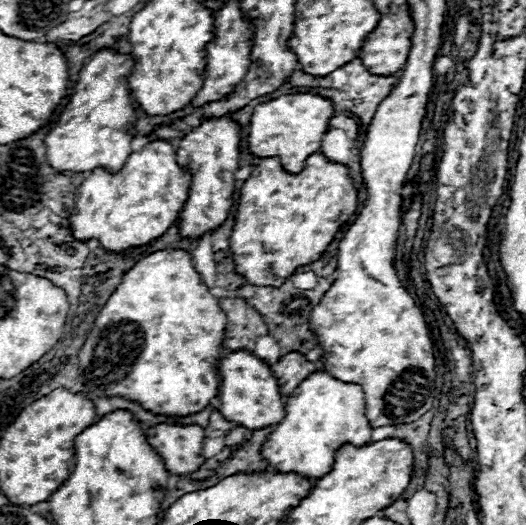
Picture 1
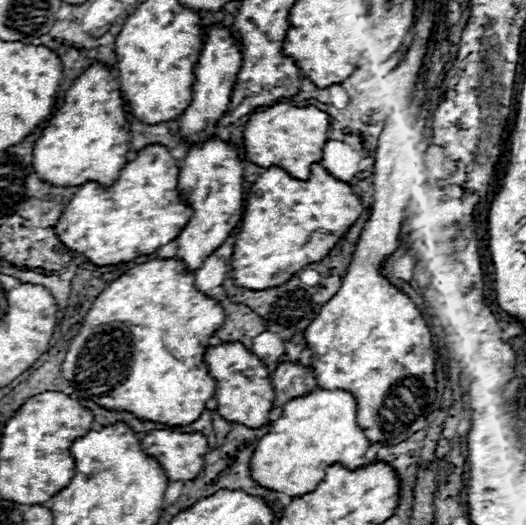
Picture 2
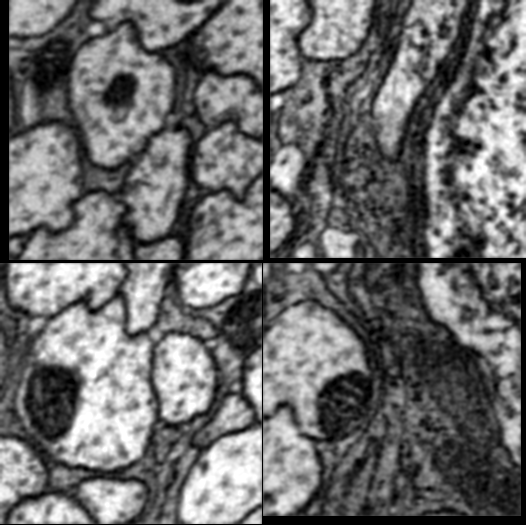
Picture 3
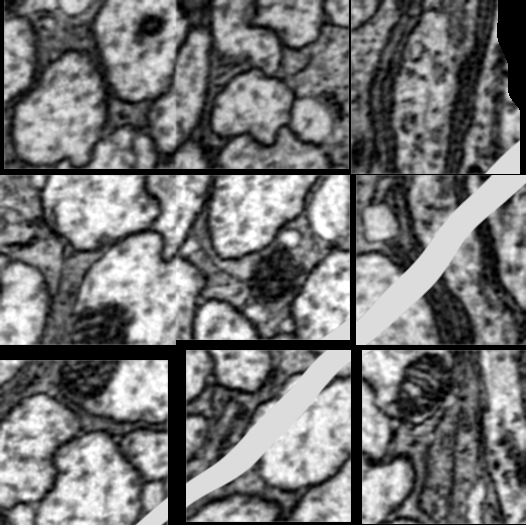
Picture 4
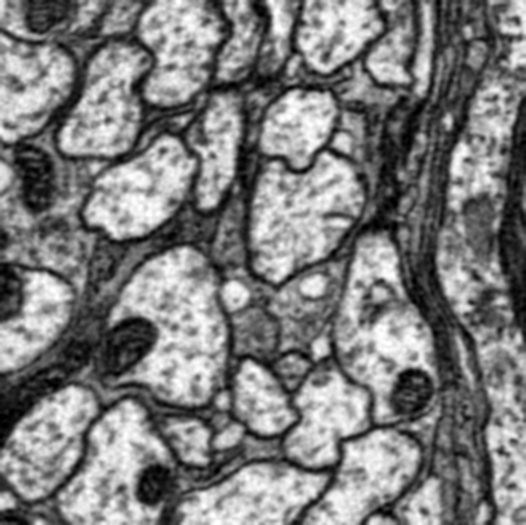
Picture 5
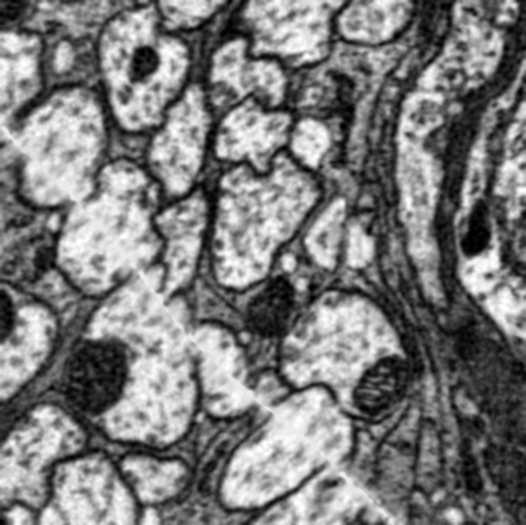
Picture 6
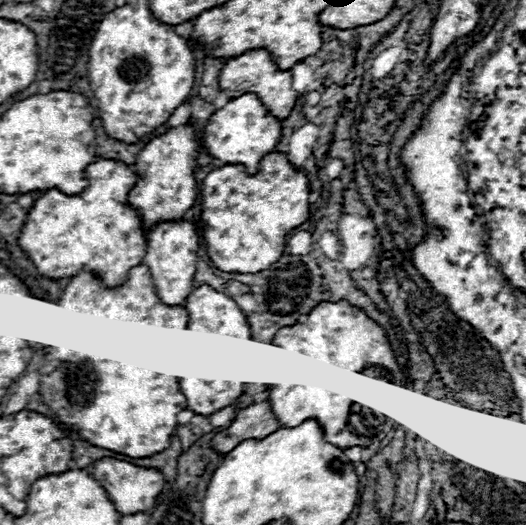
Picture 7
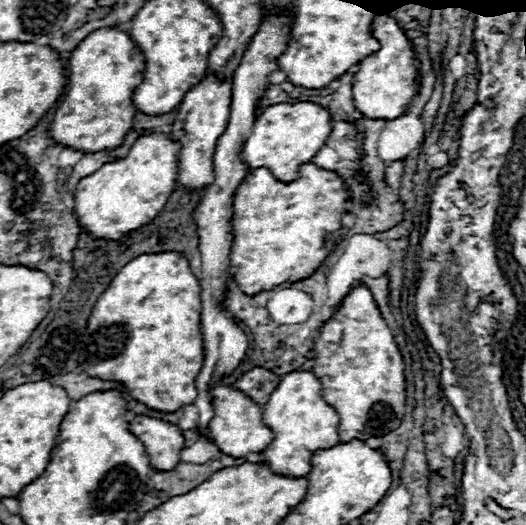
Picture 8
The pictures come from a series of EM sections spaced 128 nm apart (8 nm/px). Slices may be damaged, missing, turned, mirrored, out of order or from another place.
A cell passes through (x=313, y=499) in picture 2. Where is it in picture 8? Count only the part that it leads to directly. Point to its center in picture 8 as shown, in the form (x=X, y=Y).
(x=345, y=484)

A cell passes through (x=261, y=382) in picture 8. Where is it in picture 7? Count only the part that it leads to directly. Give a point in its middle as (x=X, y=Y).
(x=257, y=422)

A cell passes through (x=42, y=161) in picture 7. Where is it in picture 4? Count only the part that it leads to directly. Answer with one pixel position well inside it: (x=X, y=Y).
(x=61, y=120)

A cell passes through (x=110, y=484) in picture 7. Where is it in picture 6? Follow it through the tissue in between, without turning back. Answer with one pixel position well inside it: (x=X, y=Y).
(x=152, y=481)

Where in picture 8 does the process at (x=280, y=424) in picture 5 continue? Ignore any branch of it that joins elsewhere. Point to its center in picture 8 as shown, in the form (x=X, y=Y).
(x=238, y=429)

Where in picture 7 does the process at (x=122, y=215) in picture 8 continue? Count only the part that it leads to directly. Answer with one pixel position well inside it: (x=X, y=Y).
(x=102, y=232)

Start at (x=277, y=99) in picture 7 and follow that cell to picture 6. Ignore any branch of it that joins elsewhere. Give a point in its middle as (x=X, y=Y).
(x=232, y=77)

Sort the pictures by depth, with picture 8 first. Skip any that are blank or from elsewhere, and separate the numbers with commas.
8, 5, 1, 2, 4, 6, 3, 7

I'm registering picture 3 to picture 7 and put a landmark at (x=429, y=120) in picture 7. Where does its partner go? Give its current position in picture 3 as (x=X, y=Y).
(x=396, y=148)

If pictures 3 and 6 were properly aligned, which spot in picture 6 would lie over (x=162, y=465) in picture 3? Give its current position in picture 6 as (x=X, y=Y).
(x=196, y=453)

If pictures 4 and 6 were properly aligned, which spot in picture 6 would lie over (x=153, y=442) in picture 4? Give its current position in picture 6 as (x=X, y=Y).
(x=159, y=463)

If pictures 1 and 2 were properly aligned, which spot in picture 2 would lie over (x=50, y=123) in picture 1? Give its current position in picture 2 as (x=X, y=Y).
(x=49, y=127)

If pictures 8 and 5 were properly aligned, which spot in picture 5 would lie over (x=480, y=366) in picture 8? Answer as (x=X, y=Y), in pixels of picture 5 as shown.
(x=513, y=340)

